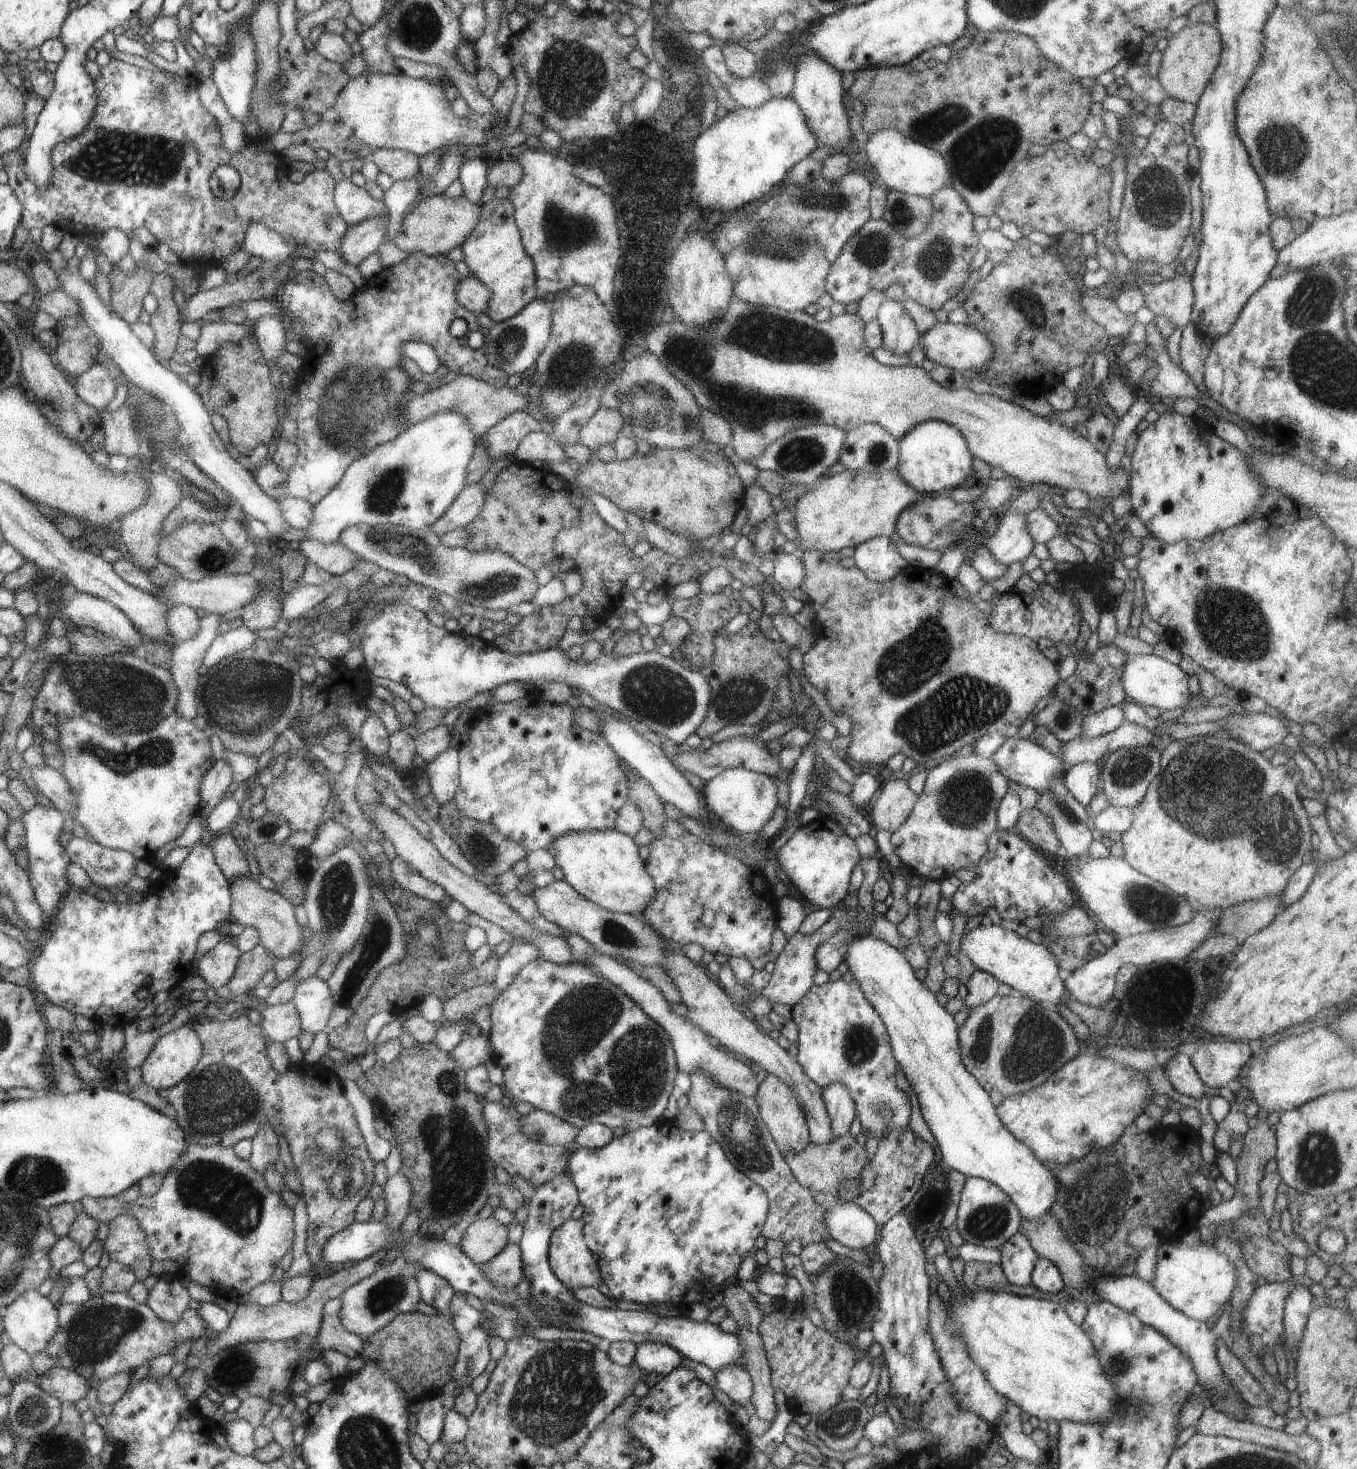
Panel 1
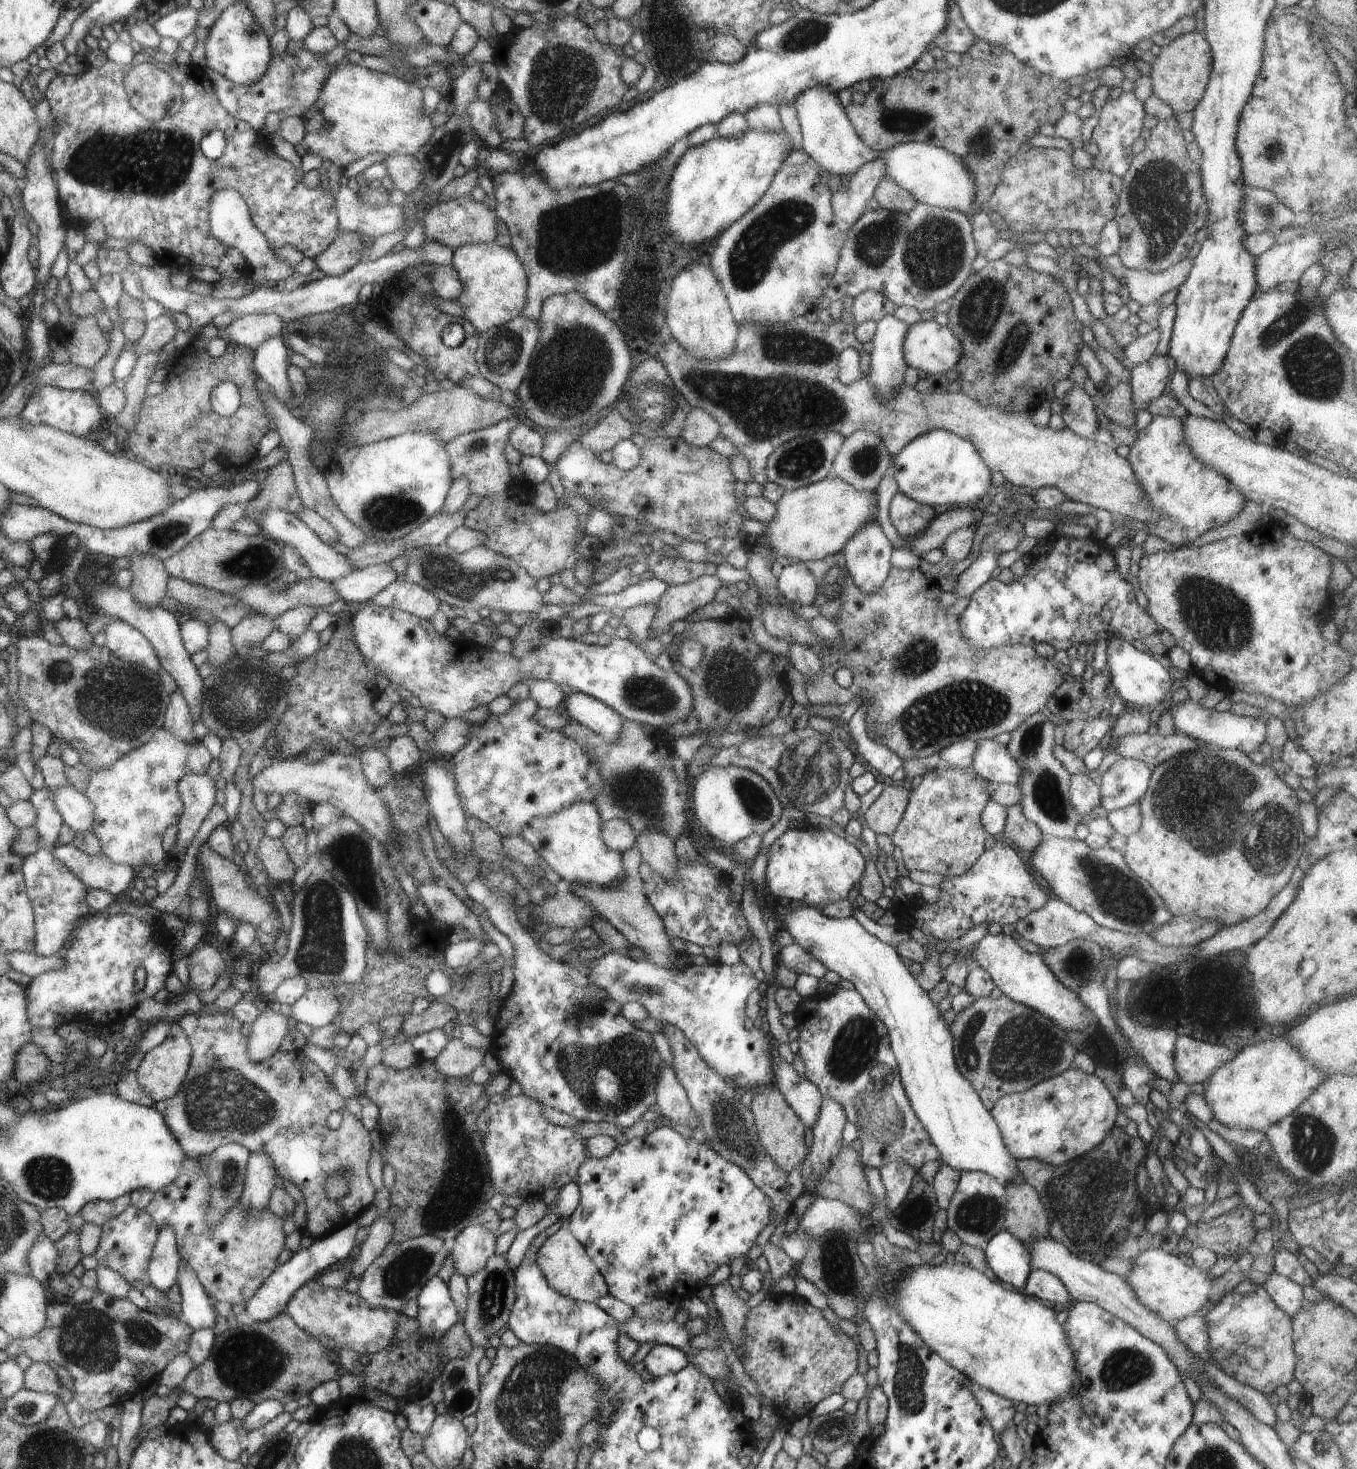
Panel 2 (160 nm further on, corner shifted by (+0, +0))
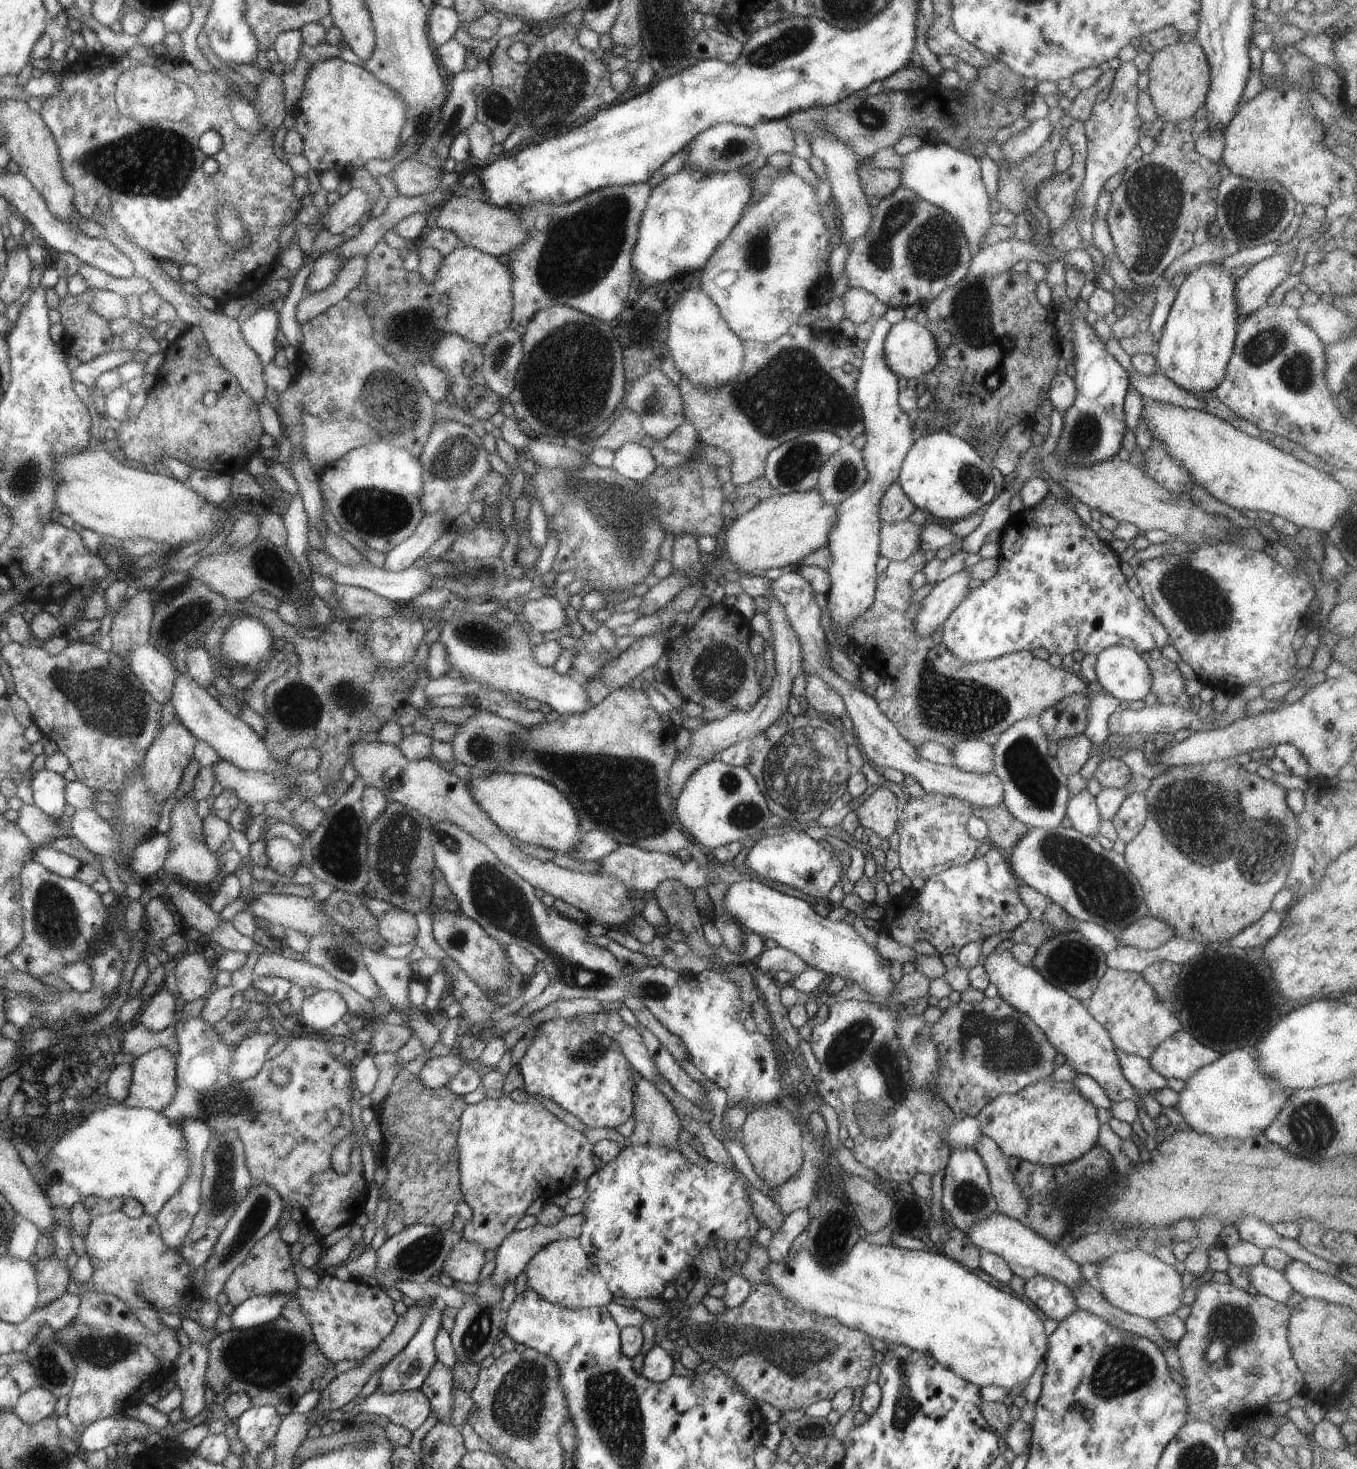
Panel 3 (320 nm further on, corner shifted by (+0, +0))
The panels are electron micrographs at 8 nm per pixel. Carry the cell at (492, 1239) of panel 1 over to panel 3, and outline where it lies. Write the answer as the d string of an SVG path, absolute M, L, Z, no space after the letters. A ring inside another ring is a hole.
M463 1236L452 1245L451 1252L443 1267L444 1274L458 1282L476 1282L480 1270L484 1266L486 1251L477 1244L471 1243Z

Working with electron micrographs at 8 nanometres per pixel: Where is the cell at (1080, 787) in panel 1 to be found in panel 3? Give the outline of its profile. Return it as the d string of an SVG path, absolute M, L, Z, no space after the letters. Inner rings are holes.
M1087 788L1068 801L1067 816L1078 832L1089 837L1099 834L1101 814L1095 797Z

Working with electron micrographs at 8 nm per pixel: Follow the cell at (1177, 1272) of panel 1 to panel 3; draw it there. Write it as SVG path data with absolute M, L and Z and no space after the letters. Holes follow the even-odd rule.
M1115 1251L1097 1262L1097 1275L1093 1286L1110 1304L1128 1312L1154 1320L1172 1315L1182 1306L1182 1276L1175 1266L1169 1265L1144 1251Z

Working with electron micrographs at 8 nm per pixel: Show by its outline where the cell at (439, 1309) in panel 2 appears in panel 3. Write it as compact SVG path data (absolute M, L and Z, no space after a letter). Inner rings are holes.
M430 1298L430 1300L431 1308L427 1311L418 1332L377 1374L379 1382L376 1390L378 1392L390 1394L418 1390L423 1386L424 1379L427 1378L431 1368L434 1367L435 1362L438 1360L438 1353L435 1351L435 1338L439 1328L442 1327L442 1311L444 1306L440 1299Z

